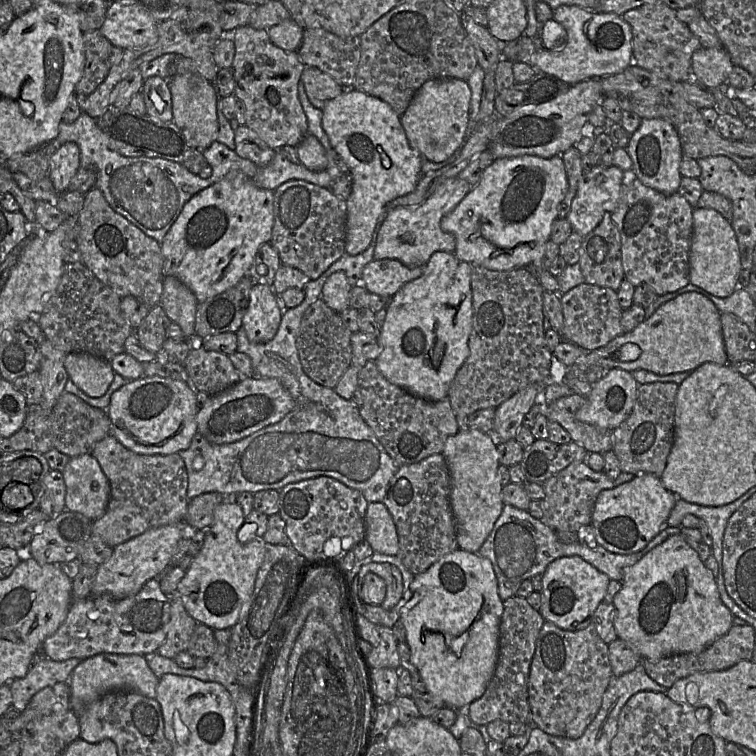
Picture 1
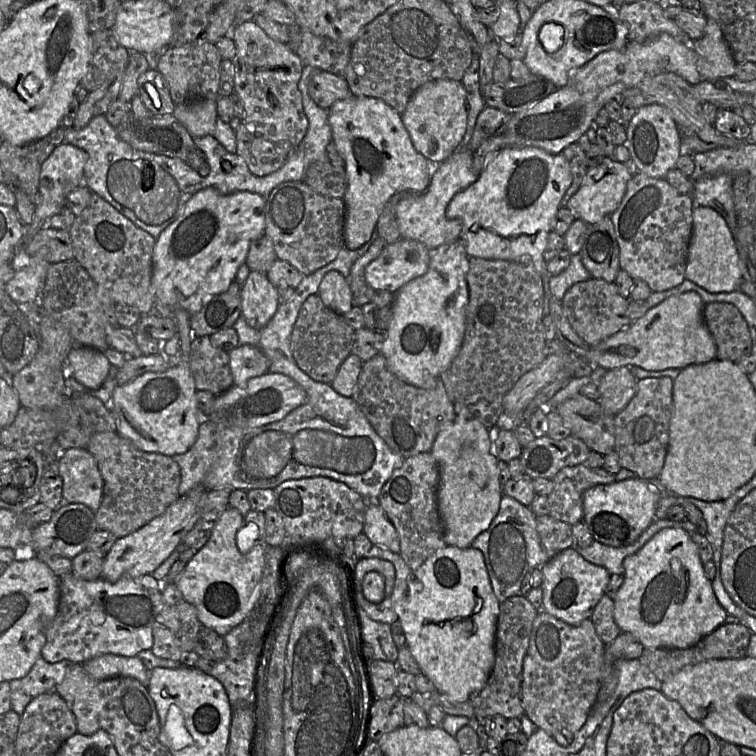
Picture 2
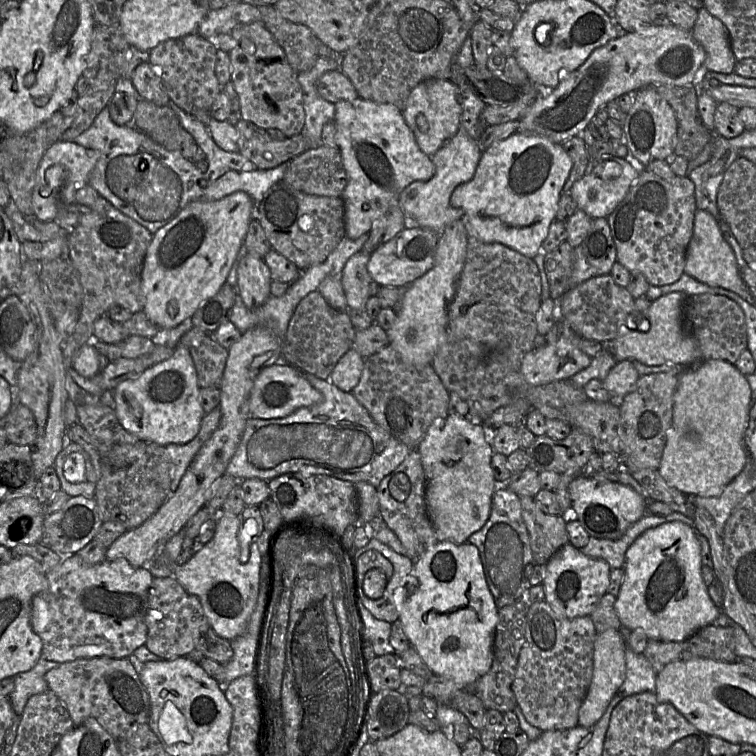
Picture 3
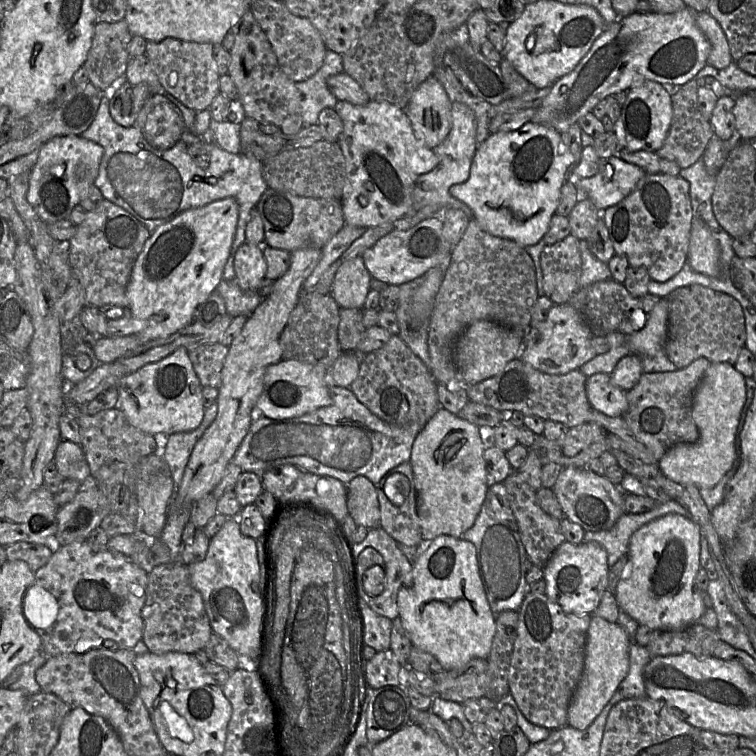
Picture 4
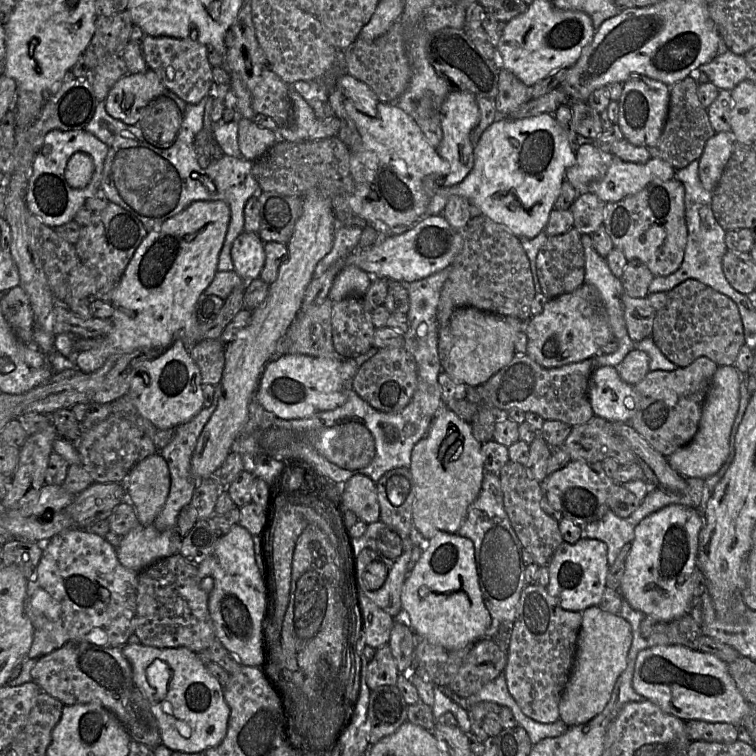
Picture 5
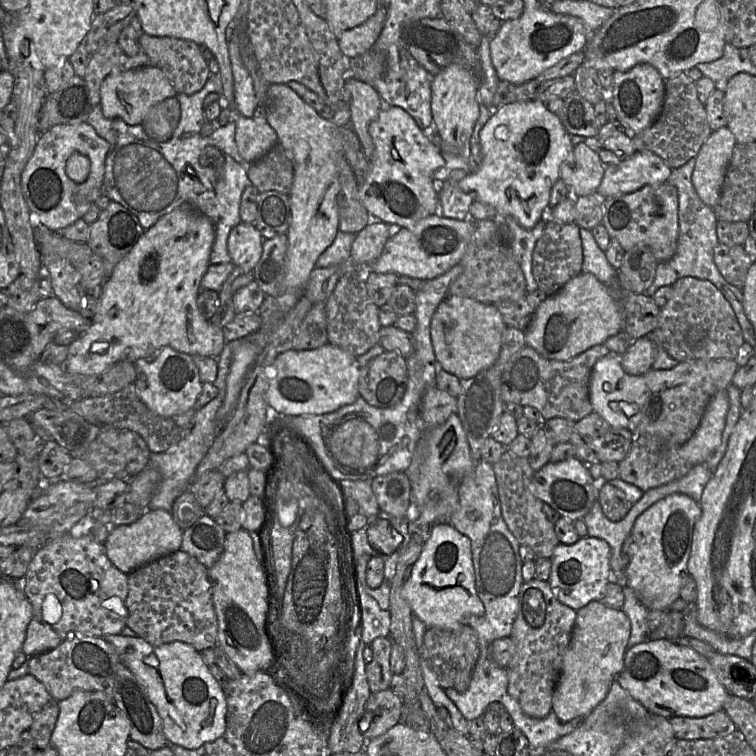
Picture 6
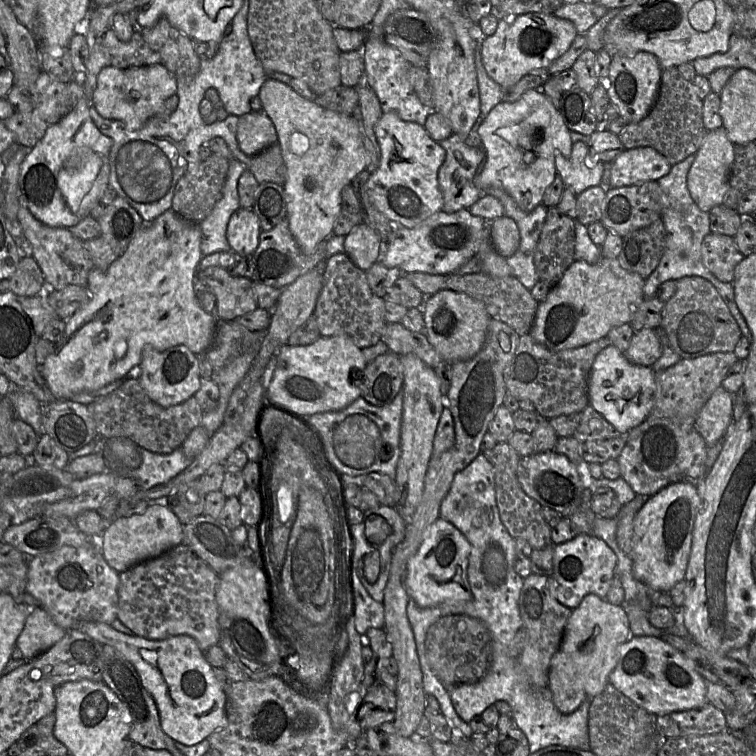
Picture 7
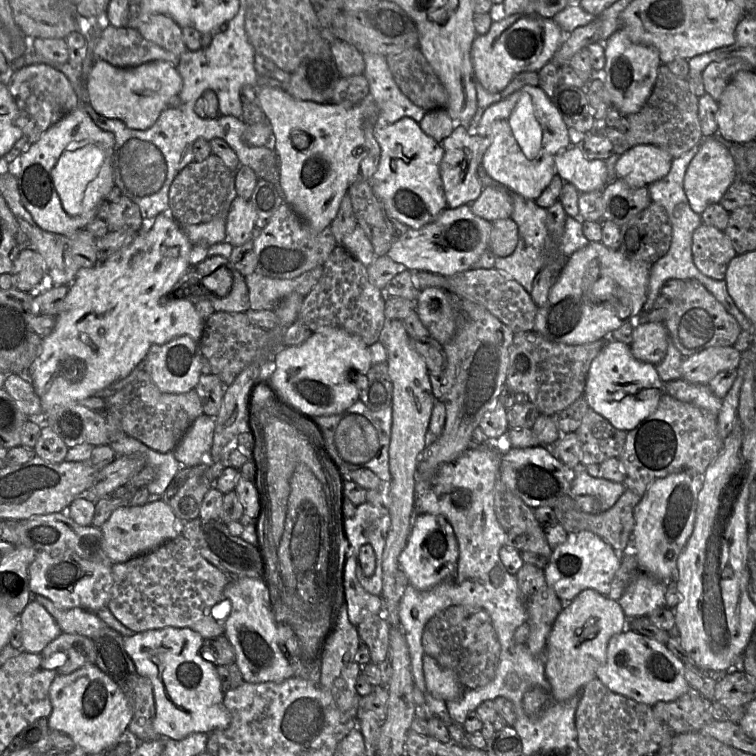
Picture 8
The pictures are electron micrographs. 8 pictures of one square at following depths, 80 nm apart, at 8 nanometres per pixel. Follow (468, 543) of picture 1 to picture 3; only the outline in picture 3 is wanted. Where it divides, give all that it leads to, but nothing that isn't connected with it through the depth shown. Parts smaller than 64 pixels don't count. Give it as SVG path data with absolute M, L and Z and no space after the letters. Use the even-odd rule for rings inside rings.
M449 413L446 418L436 419L431 424L416 451L420 455L425 474L427 513L438 542L451 541L456 544L468 542L468 538L487 522L492 497L497 489L491 466L494 450L485 441L482 425L473 424L465 416Z

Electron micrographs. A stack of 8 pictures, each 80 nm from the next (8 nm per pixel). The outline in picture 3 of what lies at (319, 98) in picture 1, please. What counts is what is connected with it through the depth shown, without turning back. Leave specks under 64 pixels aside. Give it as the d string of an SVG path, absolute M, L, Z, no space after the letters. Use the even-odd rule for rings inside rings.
M341 70L325 72L317 81L317 92L321 98L333 104L359 97L352 82Z

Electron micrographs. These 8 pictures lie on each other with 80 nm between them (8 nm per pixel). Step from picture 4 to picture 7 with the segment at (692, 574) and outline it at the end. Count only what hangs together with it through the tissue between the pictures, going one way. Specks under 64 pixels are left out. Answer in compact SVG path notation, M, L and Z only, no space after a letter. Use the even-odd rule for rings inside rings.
M690 481L672 483L647 499L636 514L633 530L633 549L631 559L635 578L647 585L653 594L667 593L677 583L685 579L691 552L693 528L700 496L697 487Z

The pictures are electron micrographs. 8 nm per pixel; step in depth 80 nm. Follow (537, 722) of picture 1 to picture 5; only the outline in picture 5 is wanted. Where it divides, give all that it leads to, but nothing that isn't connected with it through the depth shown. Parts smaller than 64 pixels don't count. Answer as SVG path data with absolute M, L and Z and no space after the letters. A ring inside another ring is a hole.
M532 583L522 590L504 675L522 713L536 722L559 720L559 702L574 665L581 624L582 613L563 609L546 587Z

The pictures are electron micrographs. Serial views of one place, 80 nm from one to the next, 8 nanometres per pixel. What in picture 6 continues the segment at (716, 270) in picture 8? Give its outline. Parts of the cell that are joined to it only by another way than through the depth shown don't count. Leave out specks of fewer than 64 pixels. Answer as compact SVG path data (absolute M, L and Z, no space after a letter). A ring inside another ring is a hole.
M722 243L714 248L714 262L723 278L739 289L743 288L747 272L754 263L743 246Z

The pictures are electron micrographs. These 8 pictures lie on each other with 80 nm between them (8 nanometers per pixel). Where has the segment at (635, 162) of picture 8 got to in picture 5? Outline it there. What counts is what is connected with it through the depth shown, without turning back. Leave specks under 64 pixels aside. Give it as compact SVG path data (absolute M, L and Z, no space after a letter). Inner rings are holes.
M608 155L607 171L601 180L591 182L587 191L594 193L604 203L618 202L626 197L633 196L645 188L653 180L672 180L676 169L668 162L652 157L646 163L625 162L617 156Z

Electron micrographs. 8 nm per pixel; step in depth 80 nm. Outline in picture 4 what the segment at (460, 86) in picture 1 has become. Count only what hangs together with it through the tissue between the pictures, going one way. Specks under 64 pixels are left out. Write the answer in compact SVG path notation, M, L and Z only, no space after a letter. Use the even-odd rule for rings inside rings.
M430 77L415 89L405 112L417 136L434 149L451 130L451 108L452 102L442 84Z

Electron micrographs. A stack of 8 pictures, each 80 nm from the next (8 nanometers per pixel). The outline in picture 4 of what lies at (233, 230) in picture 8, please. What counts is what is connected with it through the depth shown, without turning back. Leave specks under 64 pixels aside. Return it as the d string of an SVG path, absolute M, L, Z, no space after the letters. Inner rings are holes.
M243 243L234 256L234 271L234 281L241 289L256 292L267 271L263 245Z

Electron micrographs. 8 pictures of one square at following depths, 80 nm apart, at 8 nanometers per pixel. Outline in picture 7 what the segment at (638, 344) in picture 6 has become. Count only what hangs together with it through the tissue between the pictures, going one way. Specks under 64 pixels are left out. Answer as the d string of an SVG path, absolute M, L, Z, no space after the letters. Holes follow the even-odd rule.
M643 328L634 332L624 354L635 365L652 367L662 355L662 346L656 329Z

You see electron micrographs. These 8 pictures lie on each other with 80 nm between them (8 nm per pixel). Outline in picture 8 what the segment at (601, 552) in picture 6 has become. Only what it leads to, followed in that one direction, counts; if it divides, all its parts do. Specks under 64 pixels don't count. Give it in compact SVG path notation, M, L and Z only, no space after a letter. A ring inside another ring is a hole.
M580 531L569 533L566 542L553 549L544 573L558 598L563 604L567 604L586 589L594 589L608 596L611 583L620 565L620 555L609 543L591 531Z

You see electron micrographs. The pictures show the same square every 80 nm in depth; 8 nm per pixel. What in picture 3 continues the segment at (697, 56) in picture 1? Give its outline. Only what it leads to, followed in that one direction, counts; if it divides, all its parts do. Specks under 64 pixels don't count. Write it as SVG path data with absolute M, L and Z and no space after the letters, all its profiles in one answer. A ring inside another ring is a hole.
M703 7L698 10L698 17L691 33L706 53L702 71L723 74L734 72L737 60L730 46L728 30L719 19Z

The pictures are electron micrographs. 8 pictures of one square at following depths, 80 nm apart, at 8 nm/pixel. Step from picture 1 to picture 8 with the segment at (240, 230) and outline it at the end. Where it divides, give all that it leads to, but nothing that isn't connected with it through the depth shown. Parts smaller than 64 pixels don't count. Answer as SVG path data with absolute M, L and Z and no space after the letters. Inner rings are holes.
M161 213L148 232L138 233L104 262L78 270L64 300L64 310L56 318L53 332L42 339L42 352L28 369L29 382L39 397L42 412L63 407L94 396L96 392L127 376L145 359L151 345L162 345L187 335L199 342L205 320L189 300L171 295L176 283L190 268L192 243L181 225L170 215Z

